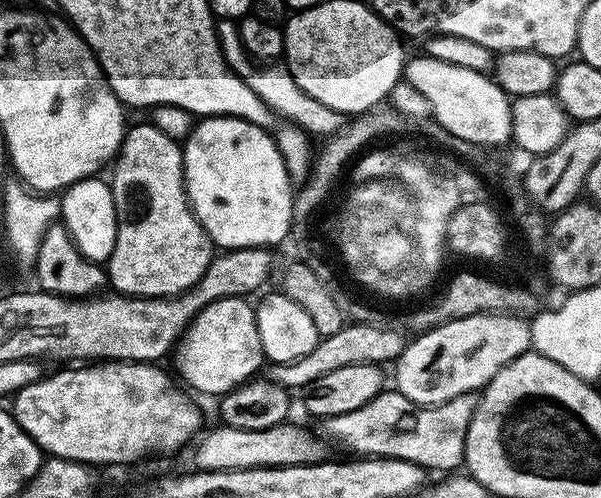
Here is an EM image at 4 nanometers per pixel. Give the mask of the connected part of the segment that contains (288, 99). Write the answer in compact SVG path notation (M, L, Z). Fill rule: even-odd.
M219 20L216 28L218 31L218 42L222 48L222 54L226 60L227 67L237 77L241 77L244 83L248 83L248 87L252 87L252 91L256 91L258 100L264 102L270 109L274 110L279 118L300 126L311 135L315 135L316 137L318 135L319 137L317 138L320 139L328 137L328 135L341 128L344 124L343 114L332 111L320 103L316 103L316 99L312 99L312 95L304 92L296 83L296 79L292 79L292 75L285 64L255 63L243 47L239 26L233 20Z

